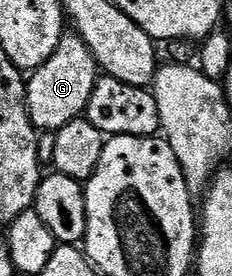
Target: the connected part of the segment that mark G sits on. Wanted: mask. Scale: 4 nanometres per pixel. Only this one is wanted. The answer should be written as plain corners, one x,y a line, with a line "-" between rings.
65,33
54,56
31,71
27,79
28,111
37,131
55,132
70,124
70,120
81,117
90,104
90,92
94,92
97,77
98,67
88,45
80,39
79,34

